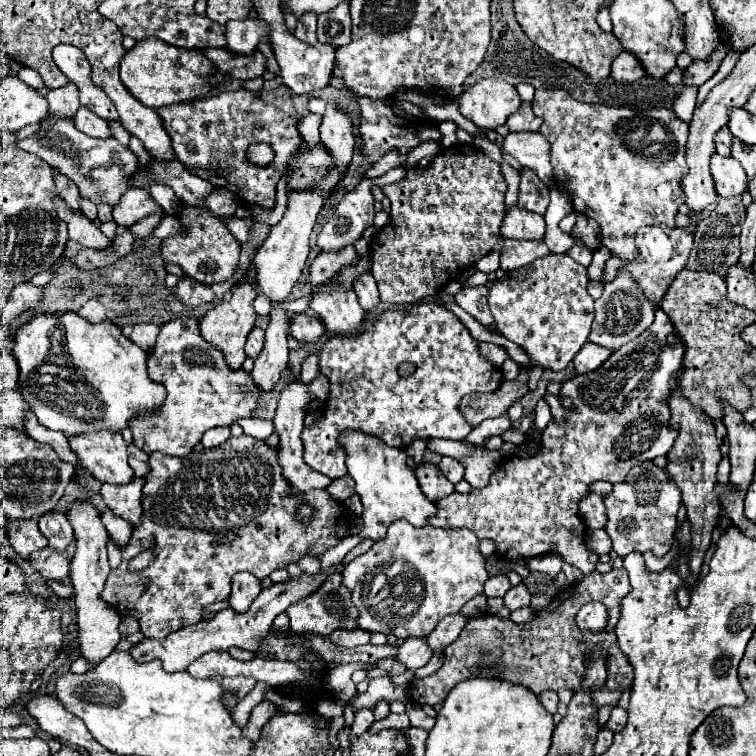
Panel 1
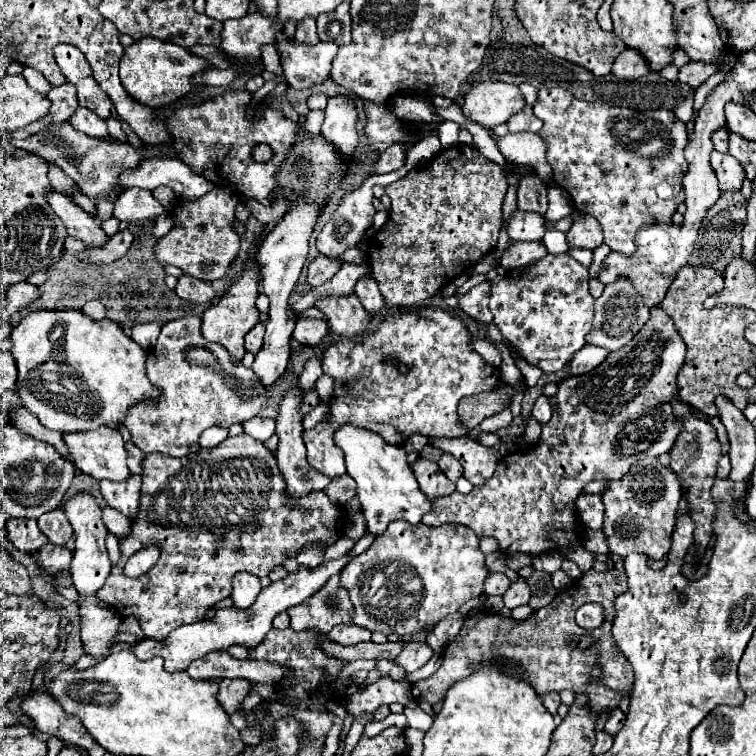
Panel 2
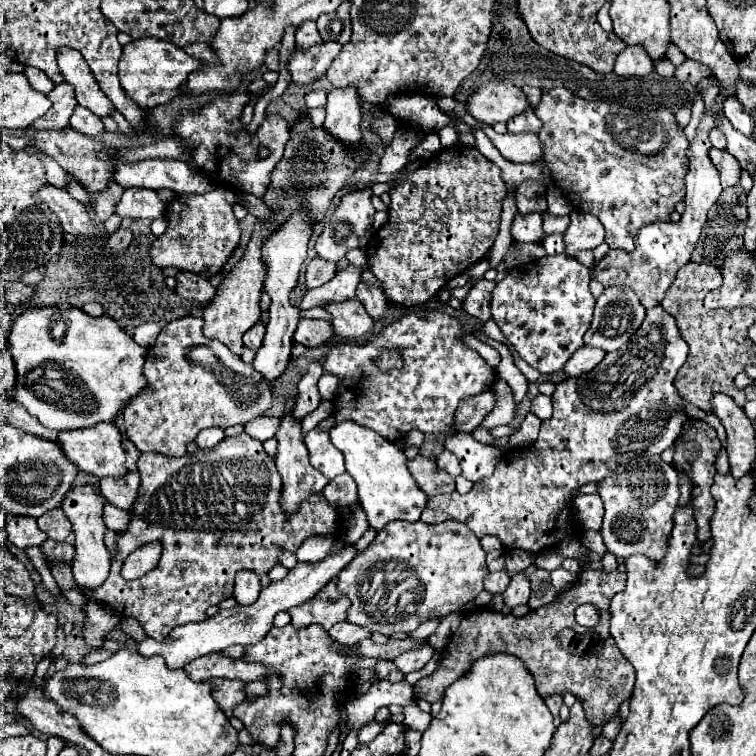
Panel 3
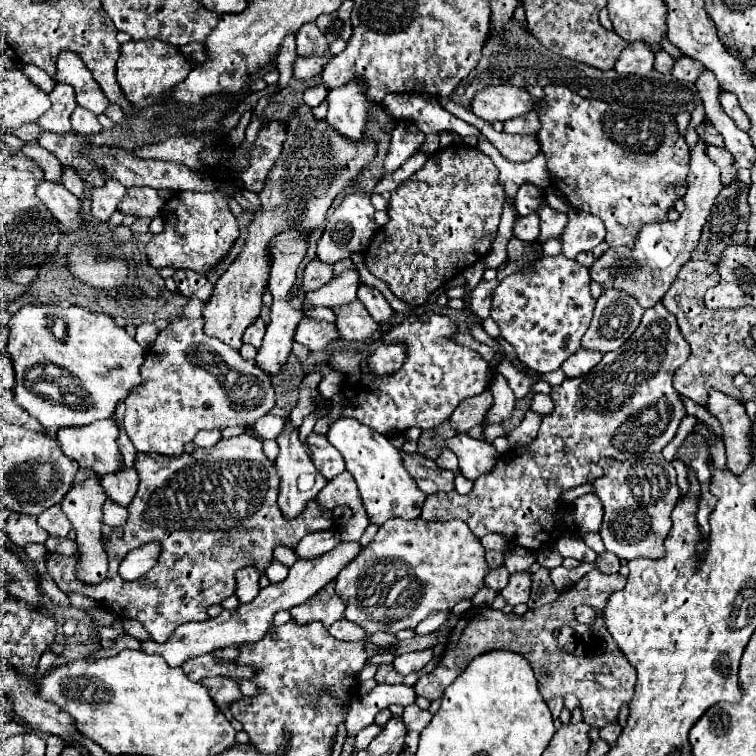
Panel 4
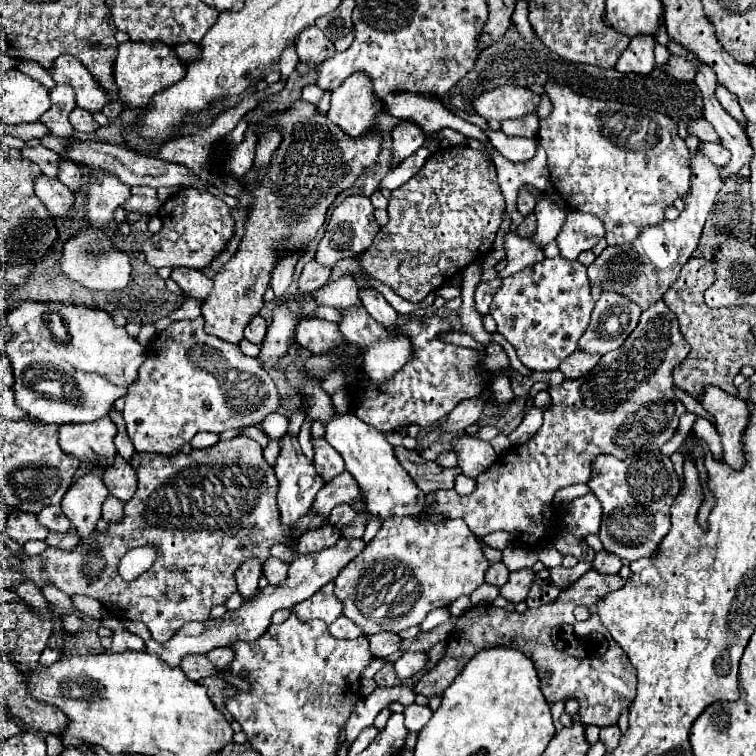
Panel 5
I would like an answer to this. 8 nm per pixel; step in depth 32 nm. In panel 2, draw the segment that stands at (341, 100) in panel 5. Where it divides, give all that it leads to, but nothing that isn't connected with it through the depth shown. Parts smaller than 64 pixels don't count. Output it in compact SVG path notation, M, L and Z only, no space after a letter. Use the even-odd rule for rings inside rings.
M336 94L328 98L322 136L334 144L334 148L342 154L342 158L350 158L358 144L356 122L358 122L358 112L350 96Z

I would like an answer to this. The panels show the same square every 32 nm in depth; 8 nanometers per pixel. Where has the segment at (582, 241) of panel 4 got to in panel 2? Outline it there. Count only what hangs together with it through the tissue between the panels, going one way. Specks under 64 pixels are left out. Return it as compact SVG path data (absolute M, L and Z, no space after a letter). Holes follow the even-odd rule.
M572 212L572 226L570 230L566 232L566 240L568 240L568 246L570 250L572 248L588 248L588 250L594 250L602 244L602 228L600 228L600 222L588 214L582 214L582 212Z

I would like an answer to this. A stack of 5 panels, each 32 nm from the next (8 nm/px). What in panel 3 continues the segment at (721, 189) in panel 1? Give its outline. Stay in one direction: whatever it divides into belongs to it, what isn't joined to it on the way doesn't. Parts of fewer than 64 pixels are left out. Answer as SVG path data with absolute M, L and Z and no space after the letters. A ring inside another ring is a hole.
M710 148L710 160L712 160L714 166L720 170L720 182L722 182L722 188L728 188L728 186L736 186L736 184L738 184L738 178L740 178L740 166L738 166L736 158L732 158L726 150Z

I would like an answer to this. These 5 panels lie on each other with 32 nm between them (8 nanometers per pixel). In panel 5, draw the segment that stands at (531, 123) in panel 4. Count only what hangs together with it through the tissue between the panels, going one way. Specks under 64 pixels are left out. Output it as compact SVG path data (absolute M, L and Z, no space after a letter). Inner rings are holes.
M530 114L530 116L524 116L520 120L502 120L502 132L506 136L522 136L522 138L534 138L536 132L538 132L538 118L536 114Z

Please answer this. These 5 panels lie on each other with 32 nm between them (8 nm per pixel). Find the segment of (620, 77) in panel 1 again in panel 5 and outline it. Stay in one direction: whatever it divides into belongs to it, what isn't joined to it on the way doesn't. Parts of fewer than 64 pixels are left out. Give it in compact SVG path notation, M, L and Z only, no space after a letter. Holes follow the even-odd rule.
M634 36L628 48L622 52L616 70L648 74L654 68L654 36Z

